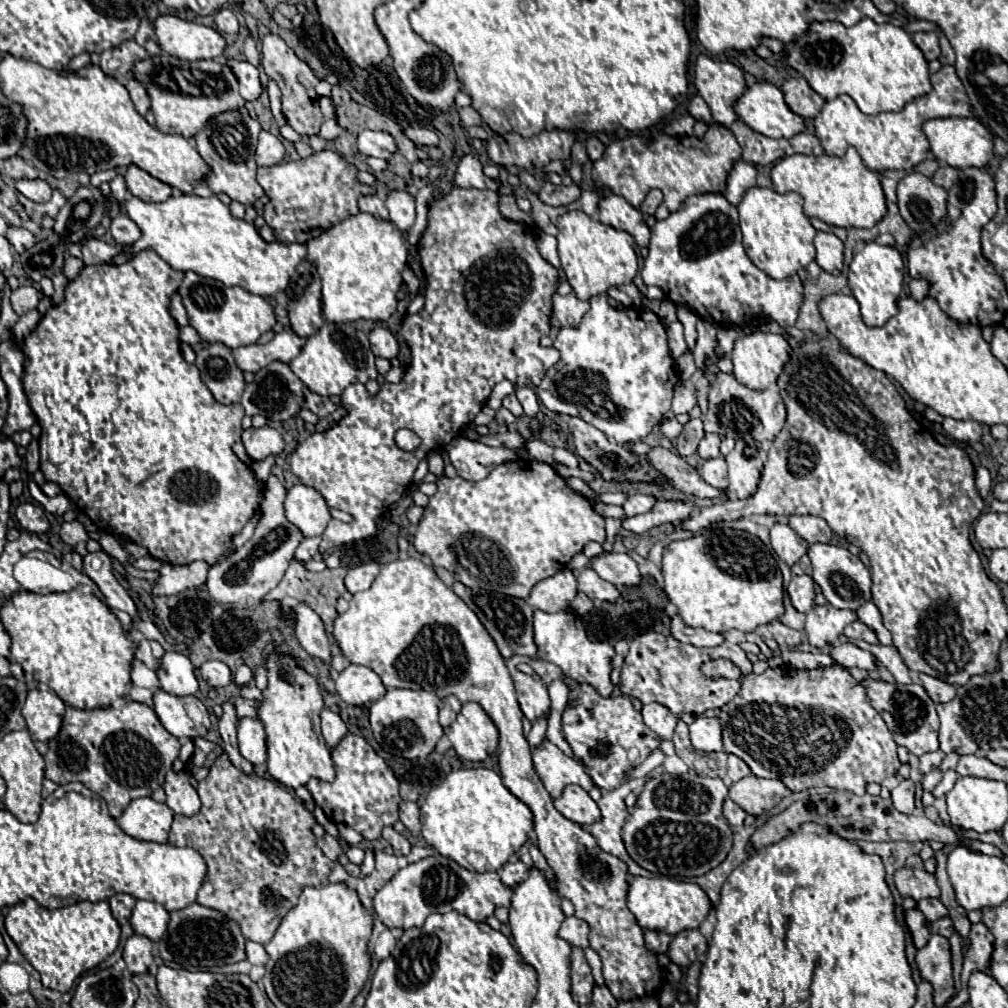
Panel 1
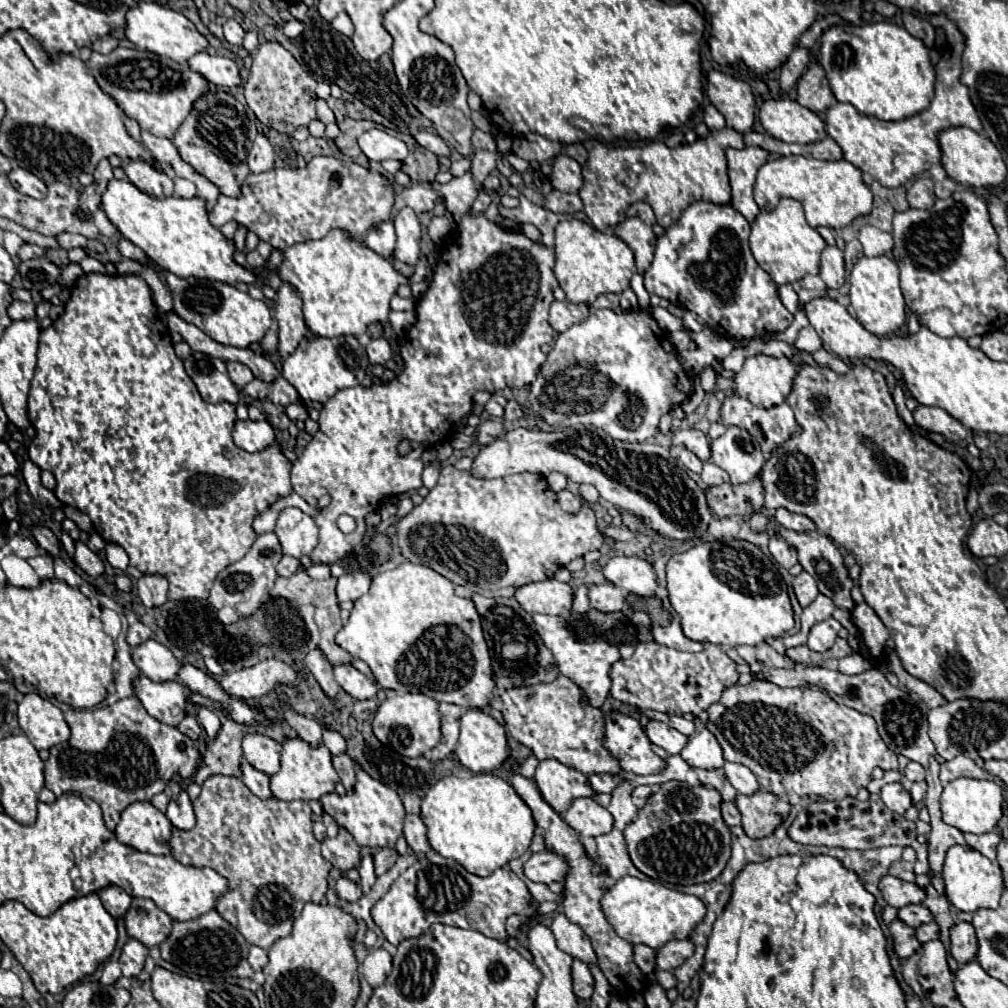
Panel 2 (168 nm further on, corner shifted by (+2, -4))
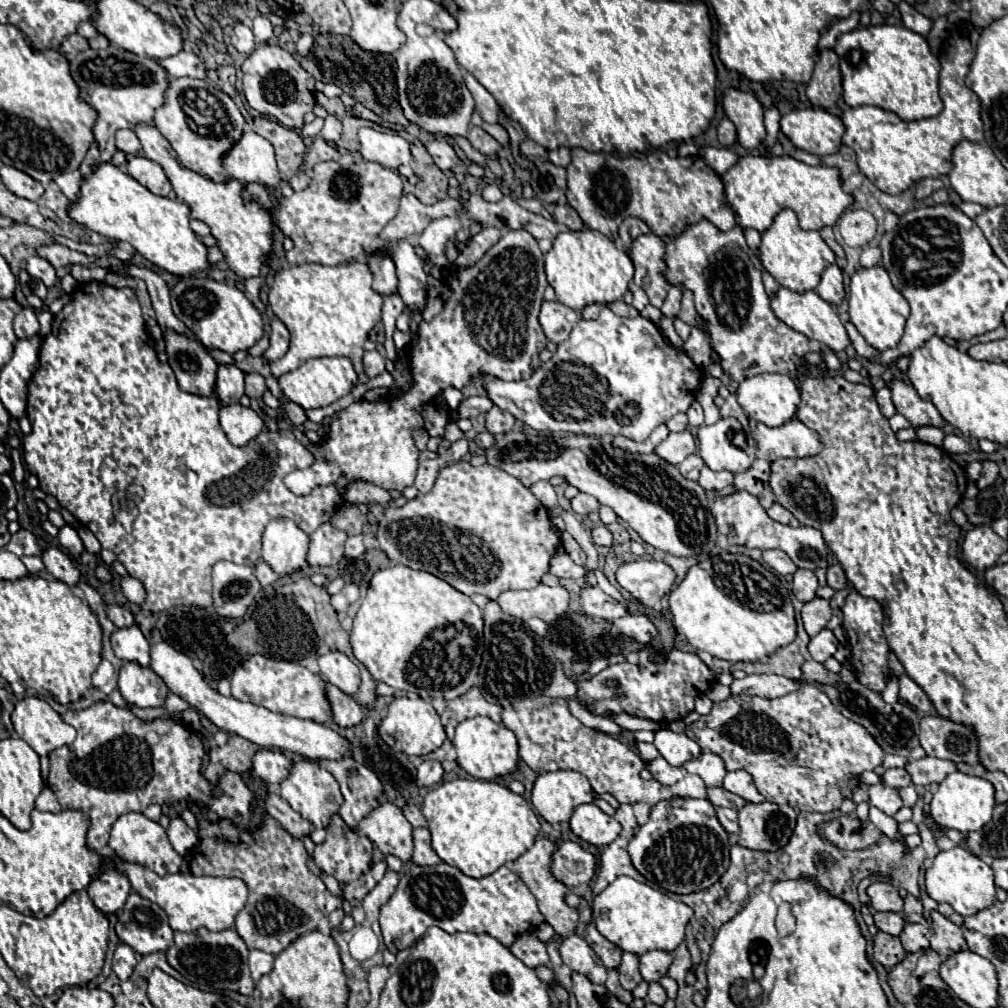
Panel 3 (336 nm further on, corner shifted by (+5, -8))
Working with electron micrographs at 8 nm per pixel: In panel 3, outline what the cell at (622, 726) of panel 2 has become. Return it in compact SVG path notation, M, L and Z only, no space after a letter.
M657 757L655 761L651 761L649 771L653 779L657 779L663 785L675 785L677 781L683 779L683 771L679 767L671 767L663 757Z

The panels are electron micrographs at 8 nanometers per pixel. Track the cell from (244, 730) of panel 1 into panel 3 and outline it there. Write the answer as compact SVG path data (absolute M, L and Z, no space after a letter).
M261 749L253 757L253 771L265 783L281 783L291 769L291 759L285 757L279 749Z

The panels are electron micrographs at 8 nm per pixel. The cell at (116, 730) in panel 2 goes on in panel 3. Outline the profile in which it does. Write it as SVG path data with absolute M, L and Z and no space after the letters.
M97 701L87 709L69 709L63 721L77 729L73 745L65 745L49 753L51 771L47 785L57 795L63 809L81 811L89 819L87 845L97 853L105 853L113 823L131 811L143 813L149 805L175 805L183 799L205 805L221 819L229 819L241 829L249 829L251 791L239 773L225 771L219 779L221 797L215 797L215 785L201 773L205 757L199 735L179 721L153 719L145 723L133 713L115 707L111 701Z

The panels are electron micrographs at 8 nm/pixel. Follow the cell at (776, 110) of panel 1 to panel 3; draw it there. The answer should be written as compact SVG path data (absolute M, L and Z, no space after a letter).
M795 109L781 117L781 131L803 149L813 155L837 153L843 145L841 137L845 133L843 121L825 109Z

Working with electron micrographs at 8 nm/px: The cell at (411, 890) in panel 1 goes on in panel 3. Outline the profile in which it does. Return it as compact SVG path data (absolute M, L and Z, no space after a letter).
M409 863L399 879L397 891L381 907L381 933L391 953L411 947L431 925L437 925L447 933L489 933L501 945L511 947L521 933L535 931L543 921L545 917L541 915L533 893L507 867L499 867L487 877L473 879L447 863L433 867Z

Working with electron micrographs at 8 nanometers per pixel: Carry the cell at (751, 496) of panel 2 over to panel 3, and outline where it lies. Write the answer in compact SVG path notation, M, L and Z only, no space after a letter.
M755 459L745 473L735 475L735 483L733 483L735 489L743 489L755 495L765 509L769 509L771 503L775 501L773 491L769 487L769 465L771 463L765 459Z

